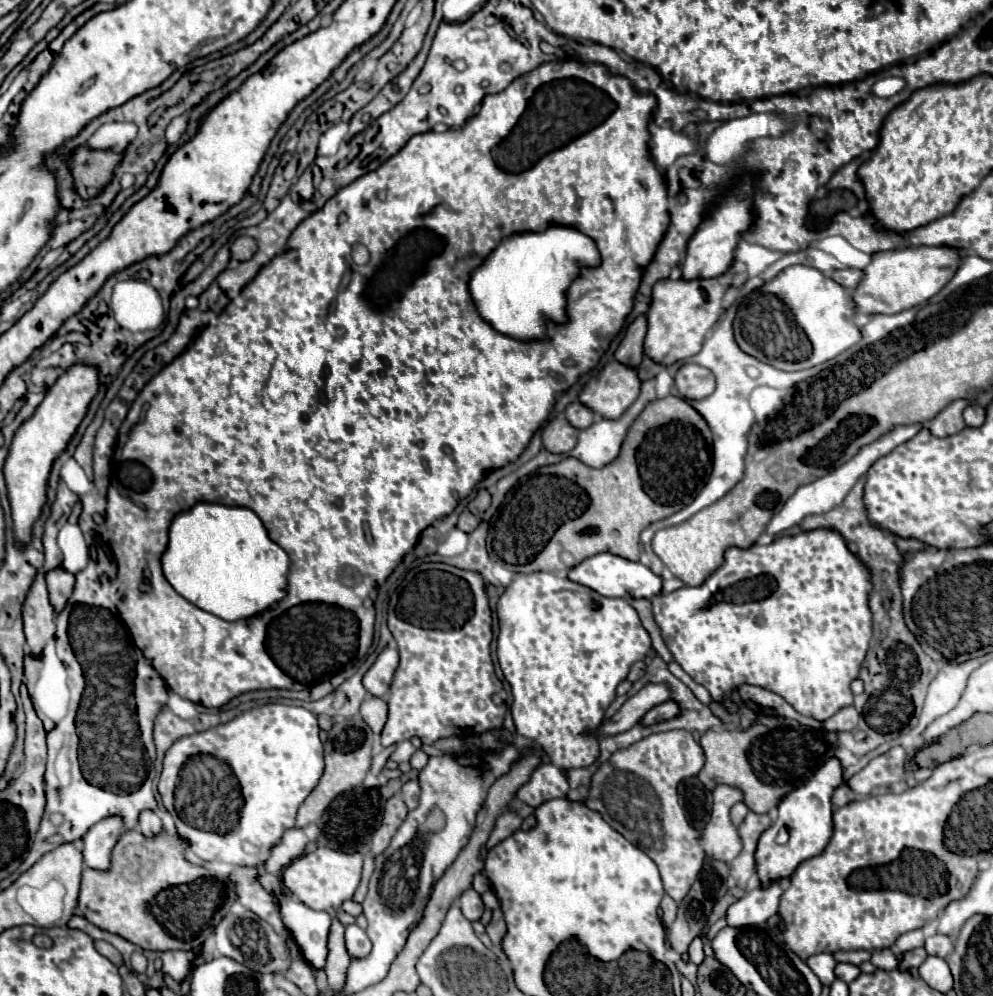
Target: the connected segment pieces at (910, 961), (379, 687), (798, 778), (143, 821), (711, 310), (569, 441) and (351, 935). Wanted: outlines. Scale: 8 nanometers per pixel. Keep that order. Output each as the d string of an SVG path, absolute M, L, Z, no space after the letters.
M920 947L920 949L914 949L914 951L908 951L908 953L904 953L904 957L902 957L898 969L900 969L900 971L918 969L918 967L924 963L926 957L928 957L928 955L926 955L926 951L924 951L922 947Z
M384 647L384 651L378 655L376 663L366 671L366 675L362 679L368 693L372 693L376 697L386 697L396 667L398 667L398 649Z
M754 723L746 731L706 731L702 735L702 749L706 755L706 763L702 771L698 773L698 779L708 787L714 789L718 783L736 787L744 793L744 803L750 811L754 813L768 813L770 809L778 807L780 799L800 787L804 781L808 781L824 761L836 755L836 733L828 733L824 729L808 729L808 727L778 727L778 729L768 729L766 725Z
M142 811L138 821L138 831L146 837L156 837L162 831L162 823L154 811Z
M696 279L696 281L658 281L652 291L652 305L646 313L648 333L644 341L644 353L658 365L672 365L680 359L696 355L702 347L706 333L724 315L722 297L726 289L718 279Z
M558 415L542 429L542 445L550 453L568 453L576 445L578 429L574 429L564 415Z
M358 925L346 927L345 944L352 957L366 957L370 951L370 939Z

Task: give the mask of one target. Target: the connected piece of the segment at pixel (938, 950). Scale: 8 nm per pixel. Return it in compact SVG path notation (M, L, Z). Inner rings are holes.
M934 935L934 937L928 937L924 947L926 947L928 955L936 955L936 957L946 957L946 955L954 949L952 939L946 937L946 935Z

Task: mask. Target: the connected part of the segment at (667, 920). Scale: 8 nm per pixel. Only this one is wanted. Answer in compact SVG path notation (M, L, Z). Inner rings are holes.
M664 895L660 907L662 907L662 923L668 929L674 923L674 919L676 919L676 903L668 895Z

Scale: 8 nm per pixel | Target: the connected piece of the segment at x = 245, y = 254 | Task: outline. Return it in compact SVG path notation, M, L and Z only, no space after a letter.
M238 237L230 247L230 255L236 261L248 261L254 253L256 253L256 241L252 237Z

